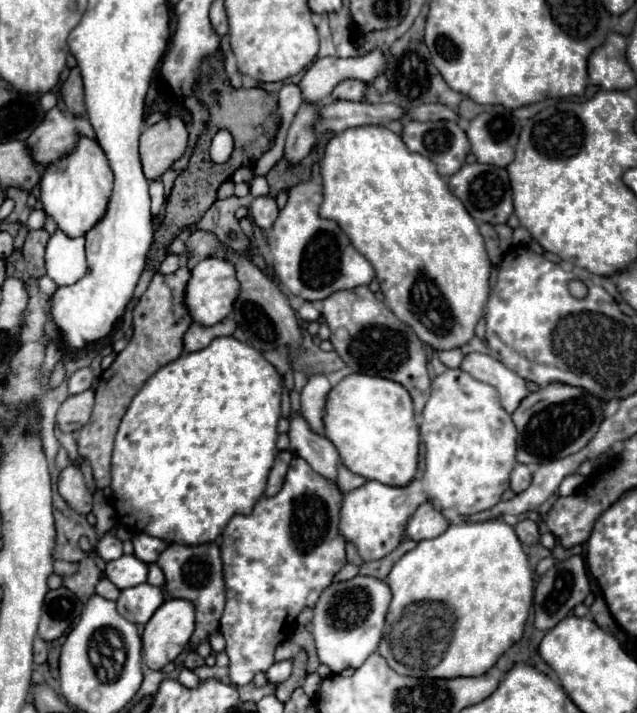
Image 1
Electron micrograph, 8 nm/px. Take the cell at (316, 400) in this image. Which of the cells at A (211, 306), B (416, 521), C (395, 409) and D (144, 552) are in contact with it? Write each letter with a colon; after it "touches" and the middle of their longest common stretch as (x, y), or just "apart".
A: apart
B: apart
C: touches (325, 409)
D: apart

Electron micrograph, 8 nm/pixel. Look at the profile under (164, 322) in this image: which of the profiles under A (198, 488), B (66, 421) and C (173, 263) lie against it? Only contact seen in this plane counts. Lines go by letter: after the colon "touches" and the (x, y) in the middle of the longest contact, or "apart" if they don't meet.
A: touches (127, 409)
B: touches (90, 414)
C: touches (170, 273)

